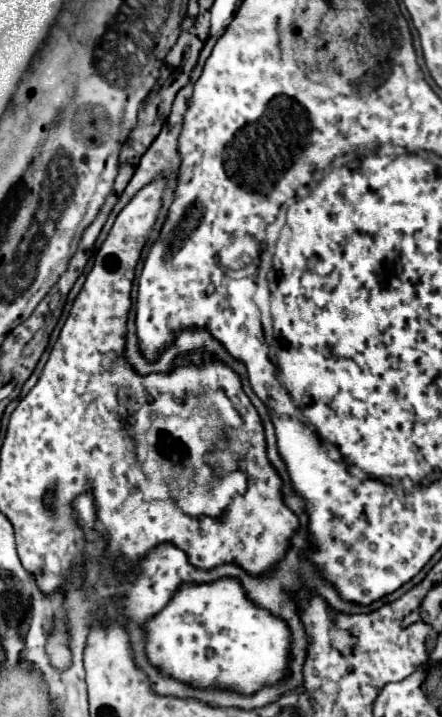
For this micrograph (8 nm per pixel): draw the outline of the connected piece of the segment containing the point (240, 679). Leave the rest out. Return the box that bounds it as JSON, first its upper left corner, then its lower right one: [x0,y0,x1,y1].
[147,579,289,693]

